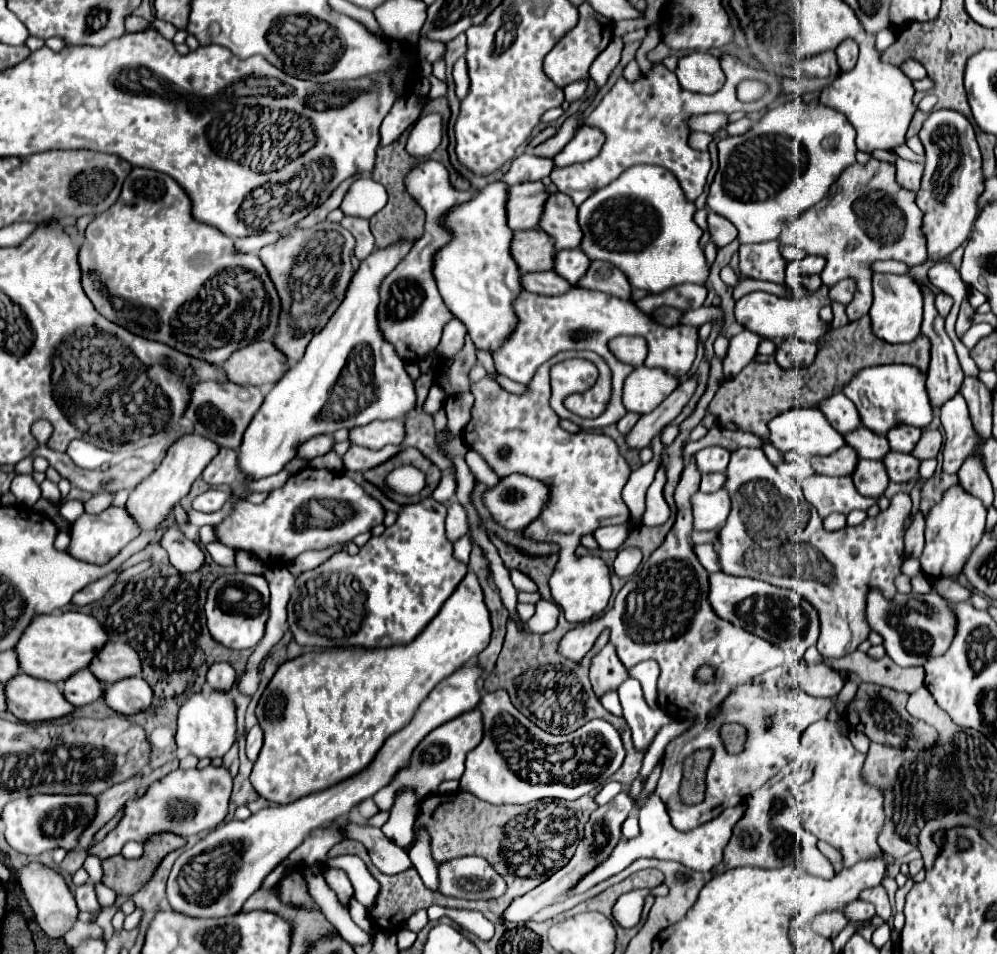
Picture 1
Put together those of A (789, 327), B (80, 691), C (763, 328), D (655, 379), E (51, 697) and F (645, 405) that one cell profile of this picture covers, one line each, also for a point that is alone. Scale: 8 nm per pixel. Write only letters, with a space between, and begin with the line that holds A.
A C
B
D F
E

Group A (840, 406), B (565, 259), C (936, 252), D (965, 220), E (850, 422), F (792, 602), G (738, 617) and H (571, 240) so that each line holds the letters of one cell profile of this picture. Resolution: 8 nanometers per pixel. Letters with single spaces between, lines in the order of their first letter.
A E
B
C D
F G
H

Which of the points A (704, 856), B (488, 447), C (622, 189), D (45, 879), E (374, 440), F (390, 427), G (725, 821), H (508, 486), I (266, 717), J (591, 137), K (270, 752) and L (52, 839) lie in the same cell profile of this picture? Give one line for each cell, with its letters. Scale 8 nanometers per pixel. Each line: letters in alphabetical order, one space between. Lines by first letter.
A G
B
C
D
E F
H
I K
J
L

